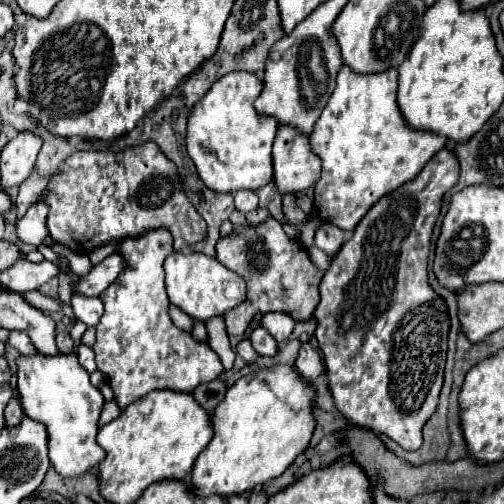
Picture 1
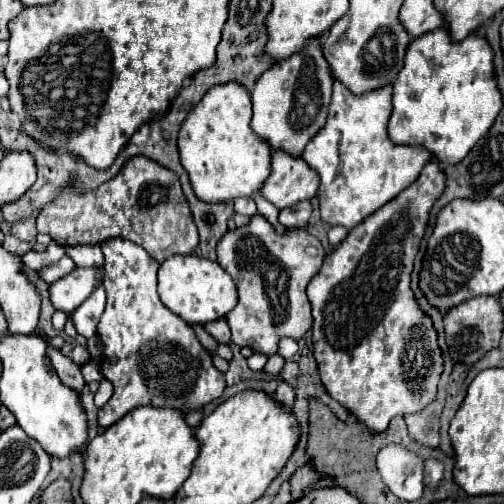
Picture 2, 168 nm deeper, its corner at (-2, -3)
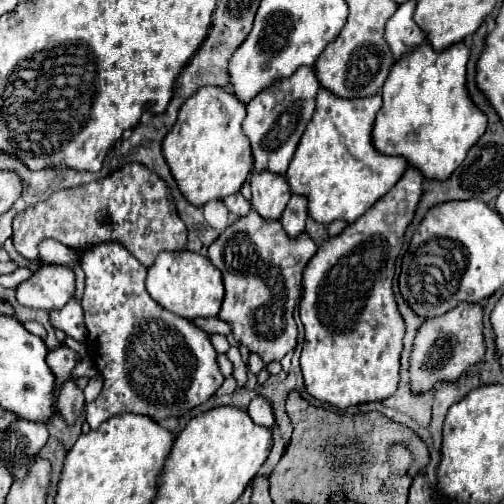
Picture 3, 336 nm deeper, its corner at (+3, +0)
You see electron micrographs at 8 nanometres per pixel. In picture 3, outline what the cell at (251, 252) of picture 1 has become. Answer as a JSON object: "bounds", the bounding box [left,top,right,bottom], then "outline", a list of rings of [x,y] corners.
{"bounds":[209,210,317,364],"outline":[[[251,210],[247,216],[231,224],[209,246],[209,260],[221,270],[225,282],[225,300],[219,318],[231,326],[233,338],[239,344],[247,346],[249,352],[259,354],[265,364],[273,360],[281,360],[297,344],[297,324],[293,320],[293,312],[301,304],[301,296],[303,296],[303,284],[301,284],[303,270],[315,252],[317,252],[317,244],[311,240],[307,232],[301,232],[301,236],[291,238],[281,228],[279,220],[261,218],[261,214],[257,214],[255,210]]]}

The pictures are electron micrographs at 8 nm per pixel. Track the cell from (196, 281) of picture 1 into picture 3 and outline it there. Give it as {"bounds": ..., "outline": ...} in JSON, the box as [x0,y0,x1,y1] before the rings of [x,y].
{"bounds":[147,250,223,320],"outline":[[[189,250],[161,252],[155,264],[147,270],[147,292],[165,310],[183,316],[187,320],[217,316],[223,302],[223,278],[221,272],[211,264],[209,258],[197,256]]]}

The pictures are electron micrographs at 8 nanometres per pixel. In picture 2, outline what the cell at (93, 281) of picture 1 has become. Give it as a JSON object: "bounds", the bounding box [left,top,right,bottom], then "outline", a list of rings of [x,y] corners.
{"bounds":[48,267,102,315],"outline":[[[76,267],[72,273],[64,275],[62,279],[50,283],[48,293],[54,309],[64,311],[70,315],[102,281],[102,271],[96,271],[92,267]]]}

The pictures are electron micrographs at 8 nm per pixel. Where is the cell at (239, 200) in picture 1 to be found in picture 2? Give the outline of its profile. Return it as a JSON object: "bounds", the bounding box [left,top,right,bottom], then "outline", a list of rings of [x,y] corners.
{"bounds":[234,197,256,217],"outline":[[[238,197],[238,199],[234,199],[234,211],[252,217],[256,213],[256,203],[252,197]]]}

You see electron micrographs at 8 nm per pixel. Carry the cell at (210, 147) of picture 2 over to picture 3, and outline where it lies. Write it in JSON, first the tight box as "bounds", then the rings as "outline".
{"bounds":[163,86,253,206],"outline":[[[209,86],[201,88],[197,96],[191,96],[189,102],[185,102],[179,110],[177,122],[173,124],[171,132],[163,140],[163,156],[171,168],[171,174],[175,176],[179,190],[183,196],[197,206],[203,206],[211,200],[223,200],[229,194],[237,194],[241,186],[245,184],[251,168],[253,168],[253,152],[249,138],[241,132],[241,122],[245,118],[245,106],[241,100],[237,100],[235,94],[227,92],[221,86]]]}

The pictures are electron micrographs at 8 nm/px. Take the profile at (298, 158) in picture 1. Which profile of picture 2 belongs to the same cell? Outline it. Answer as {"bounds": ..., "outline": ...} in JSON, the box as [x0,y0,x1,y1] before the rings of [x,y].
{"bounds":[260,151,318,209],"outline":[[[276,151],[272,153],[270,175],[260,187],[260,193],[276,209],[286,209],[298,201],[312,199],[318,191],[318,183],[318,173],[314,173],[300,157]]]}

